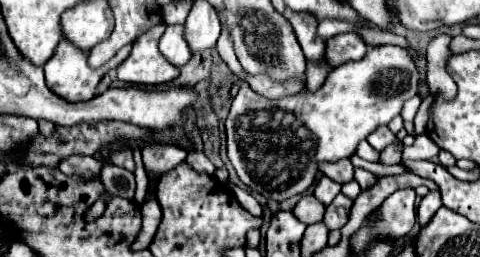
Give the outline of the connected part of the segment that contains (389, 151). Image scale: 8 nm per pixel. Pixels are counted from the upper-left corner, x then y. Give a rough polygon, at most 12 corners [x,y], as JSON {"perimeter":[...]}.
{"perimeter":[[400,141],[382,149],[382,163],[396,165],[402,159]]}

